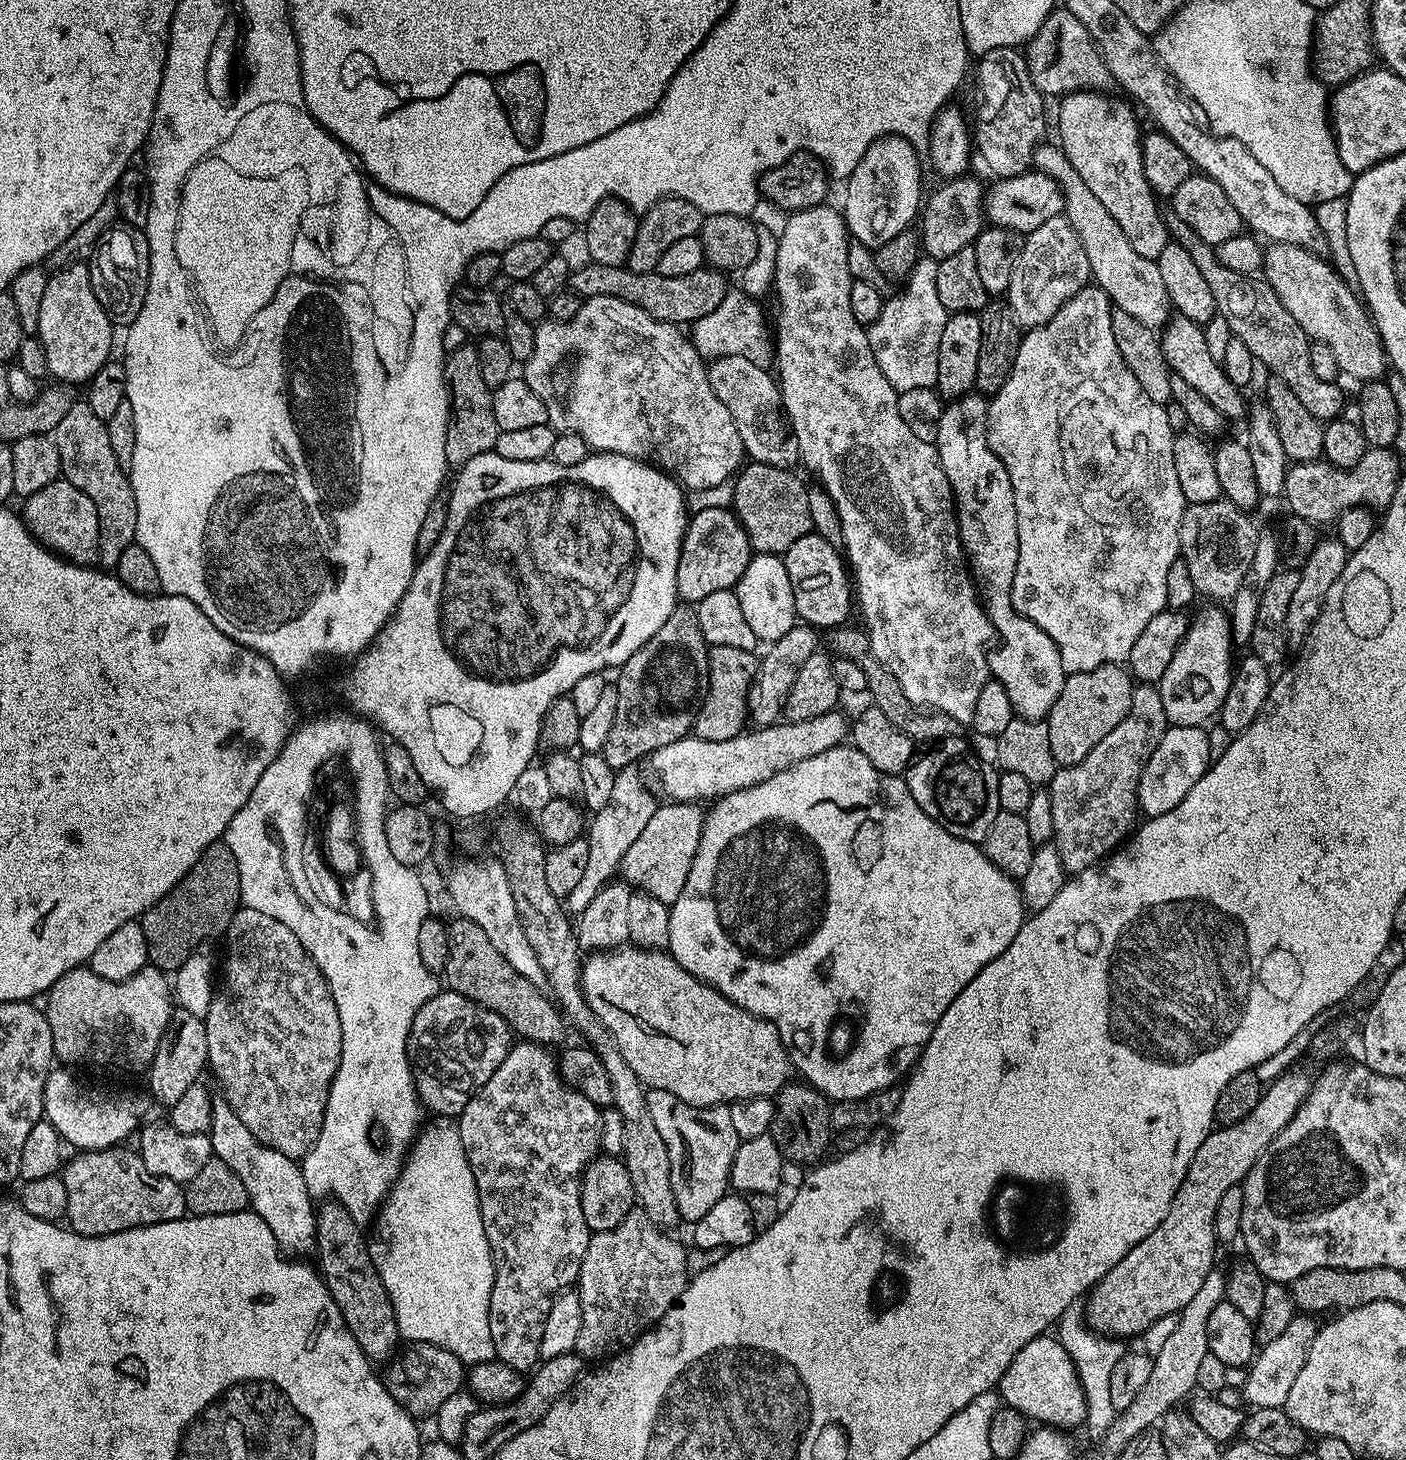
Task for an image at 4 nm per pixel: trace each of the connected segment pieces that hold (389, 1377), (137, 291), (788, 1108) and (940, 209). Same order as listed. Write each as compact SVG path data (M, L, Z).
M413 1343L408 1349L387 1361L382 1379L386 1390L413 1418L435 1417L439 1407L466 1384L466 1366L450 1350L442 1350L433 1344Z
M123 222L113 223L98 238L87 266L94 294L98 302L102 302L109 320L116 326L132 324L144 305L150 274L150 253L143 231L130 228Z
M789 1082L784 1085L781 1092L776 1093L770 1134L785 1160L815 1166L829 1155L830 1145L833 1143L832 1104L828 1097L823 1096L811 1084L796 1083Z
M972 174L948 178L932 197L922 206L922 219L919 221L920 232L924 235L923 255L931 256L939 262L950 258L950 254L958 254L958 250L975 244L985 227L984 194L985 185L979 184Z

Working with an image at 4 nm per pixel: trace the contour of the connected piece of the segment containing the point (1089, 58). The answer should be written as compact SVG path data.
M1063 6L1048 13L1048 19L1042 22L1036 36L1027 42L1026 59L1030 82L1034 82L1044 98L1063 98L1072 92L1104 94L1114 84L1100 47L1096 45L1086 26L1082 26L1082 22L1078 22L1078 18L1074 18L1074 14L1070 14Z

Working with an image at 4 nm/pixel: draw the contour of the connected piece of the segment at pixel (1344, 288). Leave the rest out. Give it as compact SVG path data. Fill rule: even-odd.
M1269 243L1264 250L1263 279L1268 281L1274 294L1278 294L1282 306L1290 310L1298 326L1306 330L1309 341L1326 342L1326 346L1330 346L1345 377L1353 376L1359 382L1381 379L1389 362L1367 307L1353 285L1348 285L1322 257L1316 255L1320 254L1293 244Z

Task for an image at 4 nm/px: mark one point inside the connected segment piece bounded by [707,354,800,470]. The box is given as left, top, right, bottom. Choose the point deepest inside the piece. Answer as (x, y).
(750, 394)

